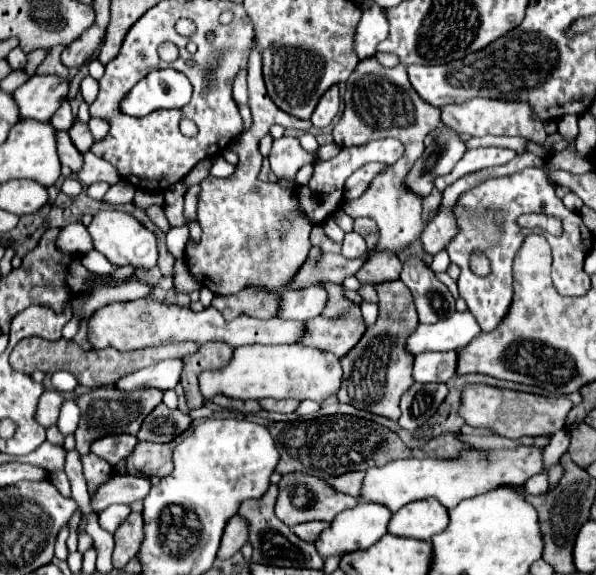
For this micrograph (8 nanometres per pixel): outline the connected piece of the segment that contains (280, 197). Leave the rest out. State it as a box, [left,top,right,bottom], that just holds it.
[185,39,313,295]

